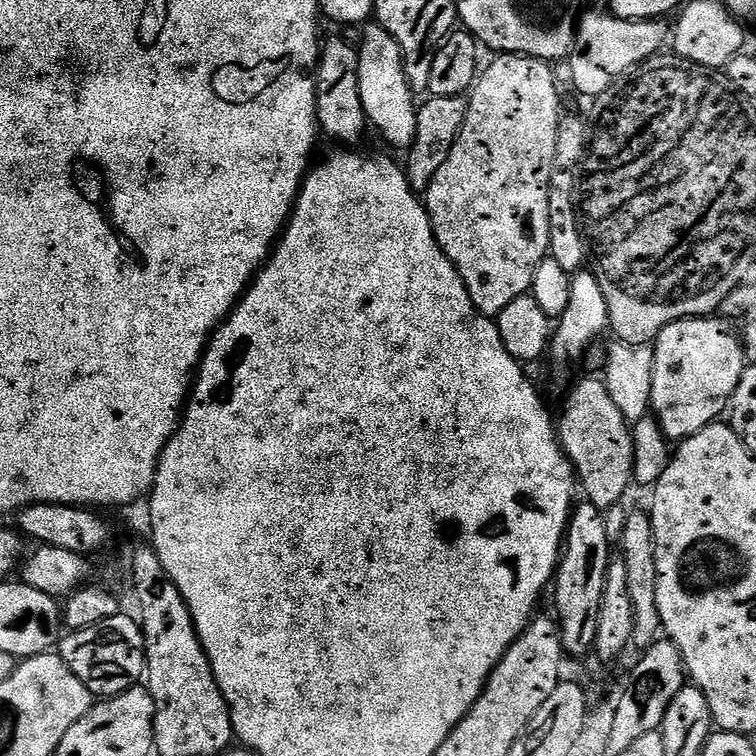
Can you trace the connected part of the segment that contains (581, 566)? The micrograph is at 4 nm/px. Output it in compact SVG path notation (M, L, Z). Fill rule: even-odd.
M577 503L564 533L560 563L554 568L554 589L556 588L556 613L561 641L592 640L601 635L598 630L598 610L601 609L602 590L606 582L608 553L608 528L604 525L601 509L592 503Z

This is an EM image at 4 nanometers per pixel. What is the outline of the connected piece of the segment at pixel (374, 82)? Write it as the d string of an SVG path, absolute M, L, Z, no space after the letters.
M378 24L367 28L361 44L357 47L359 58L359 98L367 115L369 125L376 128L392 146L401 150L411 147L417 130L418 111L414 93L409 90L405 78L403 52L393 36Z

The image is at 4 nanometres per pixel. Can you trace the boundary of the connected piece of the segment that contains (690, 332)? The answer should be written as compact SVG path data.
M720 318L679 320L656 335L650 412L669 441L682 441L717 423L744 373L744 345L739 335L723 319L716 319Z

